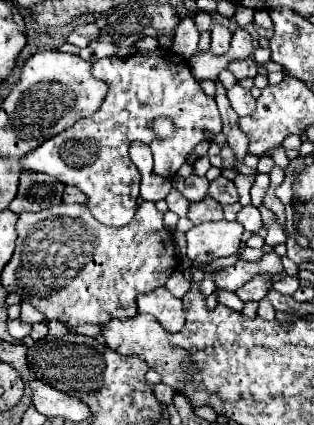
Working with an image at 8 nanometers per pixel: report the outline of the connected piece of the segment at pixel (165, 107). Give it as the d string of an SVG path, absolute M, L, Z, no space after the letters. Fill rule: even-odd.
M164 48L150 50L150 52L136 52L134 56L130 56L126 60L120 60L116 56L102 58L98 62L94 62L92 72L96 78L104 80L110 86L108 96L106 96L104 104L100 106L100 110L90 118L82 118L68 130L60 132L56 138L50 138L48 142L44 142L32 154L24 156L22 170L46 172L64 184L78 186L88 196L88 208L96 220L100 220L106 226L124 226L124 224L132 222L136 206L138 206L136 200L140 196L140 172L128 156L130 144L134 140L140 140L146 146L150 146L150 150L154 154L154 174L164 176L164 178L174 178L176 172L180 170L180 166L186 162L188 154L200 142L206 140L204 130L208 130L210 134L222 132L222 120L220 120L214 98L206 96L202 92L202 88L198 86L196 78L190 72L188 62L180 56L176 56L176 60L174 60L174 54ZM162 116L170 118L174 122L174 132L170 138L158 138L156 132L152 130L152 122Z

